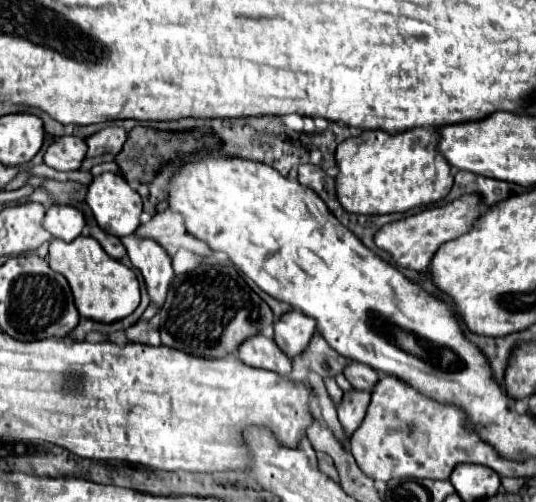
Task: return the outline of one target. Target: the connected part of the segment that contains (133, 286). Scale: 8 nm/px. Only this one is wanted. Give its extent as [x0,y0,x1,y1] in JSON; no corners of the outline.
[49,236,139,324]

